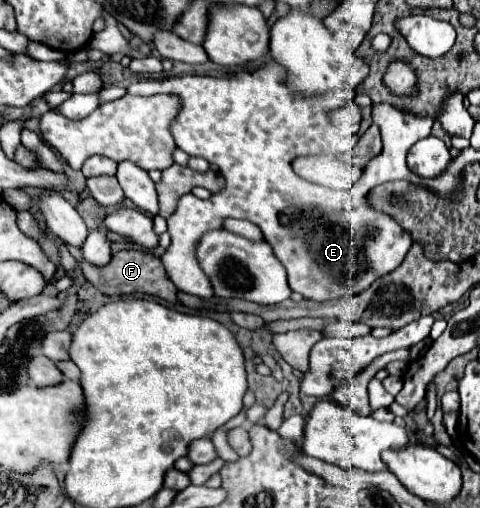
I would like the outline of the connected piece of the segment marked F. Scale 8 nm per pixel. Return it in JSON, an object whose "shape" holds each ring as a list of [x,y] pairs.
{"shape":[[[69,246],[71,254],[75,256],[75,260],[81,264],[83,268],[83,274],[85,278],[97,288],[101,290],[103,294],[107,296],[131,296],[135,292],[141,292],[141,294],[151,294],[151,296],[159,296],[163,300],[169,300],[169,302],[177,302],[177,290],[175,290],[175,284],[167,278],[165,270],[163,270],[163,264],[157,256],[149,254],[149,252],[143,252],[143,250],[121,250],[113,256],[113,260],[103,266],[103,268],[93,268],[93,266],[83,266],[83,260],[79,258],[79,248],[73,248]]]}

